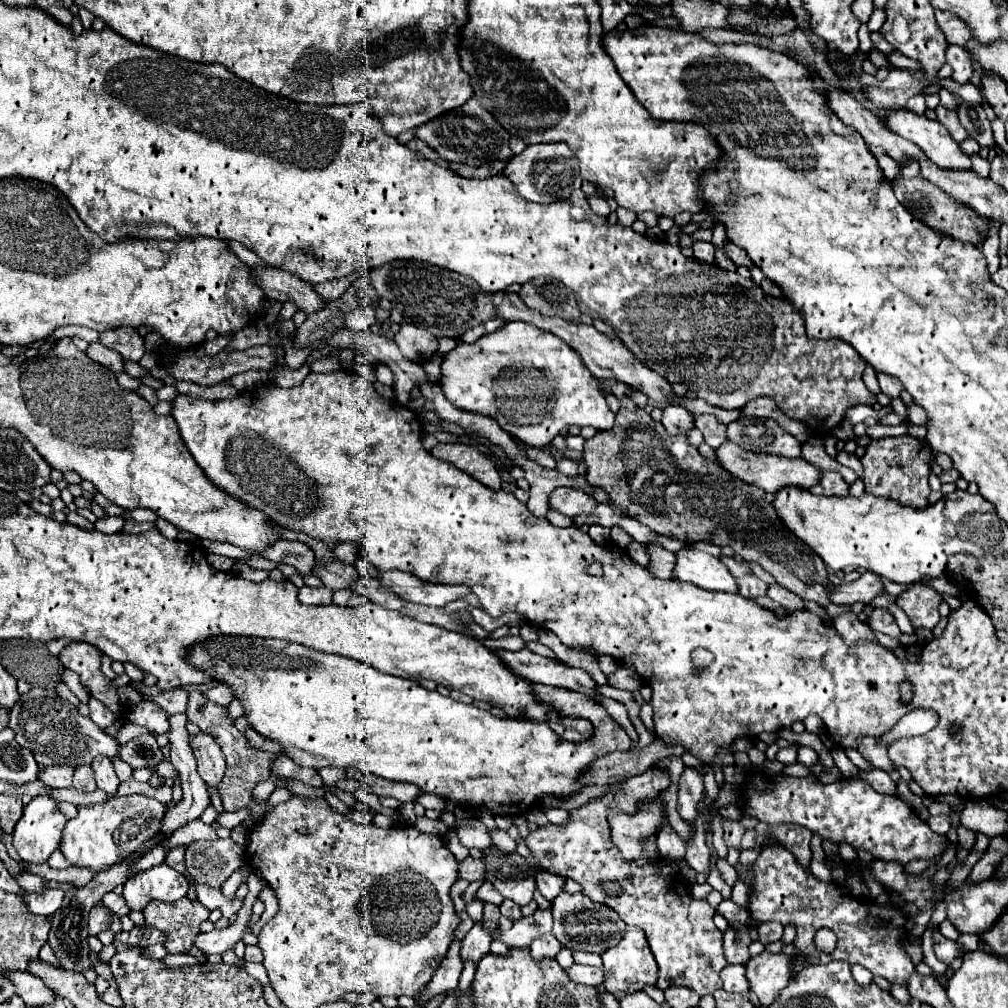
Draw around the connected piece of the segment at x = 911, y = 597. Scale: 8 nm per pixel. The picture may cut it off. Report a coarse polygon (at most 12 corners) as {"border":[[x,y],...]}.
{"border":[[924,585],[898,597],[912,625],[934,629],[940,595]]}

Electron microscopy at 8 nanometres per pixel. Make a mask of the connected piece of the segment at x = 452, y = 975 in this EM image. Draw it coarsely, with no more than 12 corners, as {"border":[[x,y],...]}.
{"border":[[452,941],[448,957],[424,989],[420,1003],[454,991],[462,973],[460,941]]}

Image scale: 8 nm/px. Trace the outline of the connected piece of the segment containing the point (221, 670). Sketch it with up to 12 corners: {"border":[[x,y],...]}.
{"border":[[220,635],[190,663],[312,769],[492,815],[570,795],[630,747],[586,695],[500,719],[362,661]]}

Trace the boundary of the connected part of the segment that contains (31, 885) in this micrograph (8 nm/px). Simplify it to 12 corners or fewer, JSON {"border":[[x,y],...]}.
{"border":[[22,873],[16,883],[24,891],[40,893],[44,879],[32,873]]}

